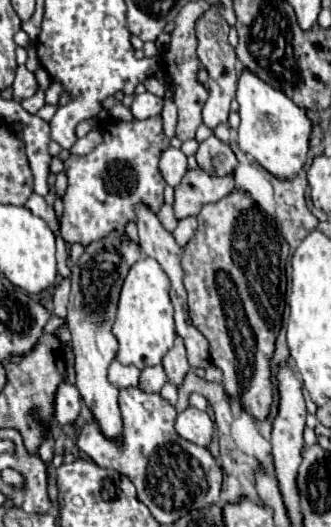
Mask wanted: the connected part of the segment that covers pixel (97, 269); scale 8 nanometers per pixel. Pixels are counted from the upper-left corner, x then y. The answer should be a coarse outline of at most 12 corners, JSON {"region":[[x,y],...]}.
{"region":[[112,233],[72,267],[76,389],[100,433],[124,441],[108,367],[118,295],[140,247]]}

